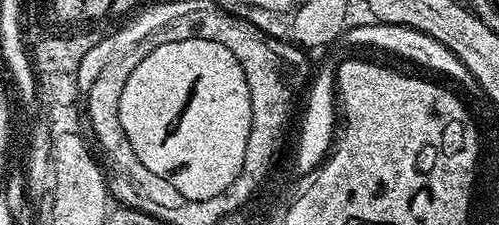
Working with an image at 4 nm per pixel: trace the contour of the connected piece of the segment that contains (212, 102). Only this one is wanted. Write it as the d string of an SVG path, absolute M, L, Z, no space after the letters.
M193 37L192 39L184 39L182 42L167 43L162 47L157 47L156 51L141 60L140 65L128 77L128 81L124 84L124 89L121 92L119 119L124 135L132 145L132 149L136 151L137 158L144 163L144 166L148 167L153 174L160 175L160 178L168 180L185 200L203 201L204 199L212 199L212 195L220 195L220 191L227 189L235 181L238 172L242 169L244 151L248 147L248 131L252 127L252 101L249 99L248 82L245 79L245 73L241 69L240 63L236 61L236 57L232 55L232 51L228 51L228 47L224 47L221 43Z

